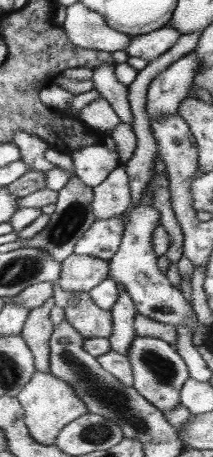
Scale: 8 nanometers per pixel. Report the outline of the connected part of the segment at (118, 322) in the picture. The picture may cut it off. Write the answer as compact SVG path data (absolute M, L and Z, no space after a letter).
M125 290L119 293L119 301L110 309L113 320L113 331L108 337L110 348L121 355L128 355L134 338L134 317L138 314L131 297Z

